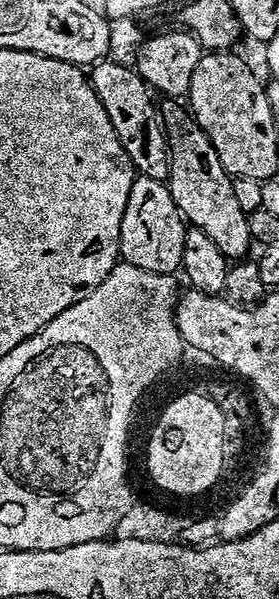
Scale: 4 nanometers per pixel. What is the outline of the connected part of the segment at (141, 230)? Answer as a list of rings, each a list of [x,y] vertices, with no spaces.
[[[135,176],[132,191],[128,191],[124,219],[120,223],[118,248],[121,260],[128,265],[144,267],[144,271],[177,274],[184,255],[187,228],[182,212],[172,199],[169,184],[157,176]]]

